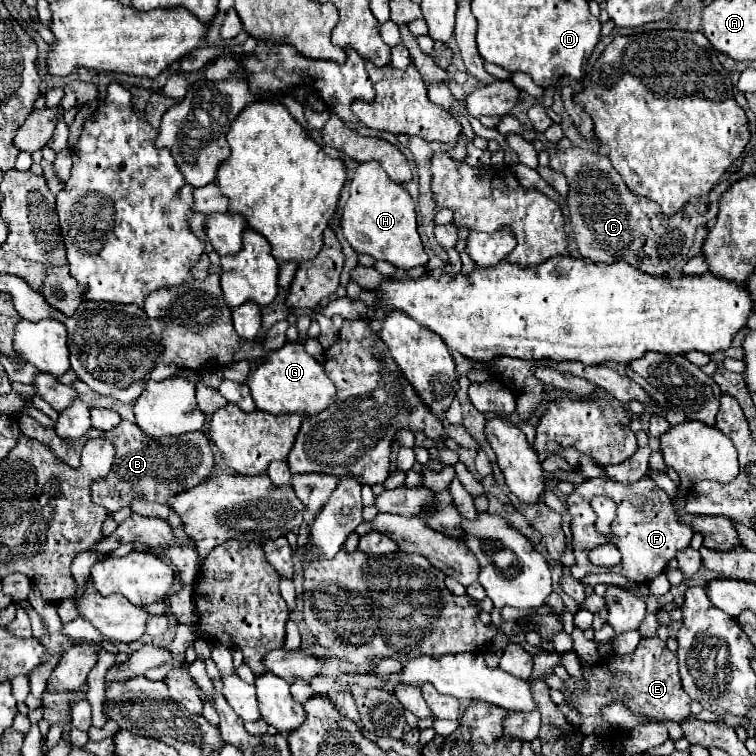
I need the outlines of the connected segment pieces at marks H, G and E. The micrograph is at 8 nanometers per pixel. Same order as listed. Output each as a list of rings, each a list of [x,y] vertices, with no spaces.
[[[376,162],[360,164],[354,170],[350,198],[342,212],[342,234],[358,254],[370,254],[396,268],[410,270],[428,264],[428,254],[416,230],[416,212],[410,194],[402,184],[390,182]]]
[[[286,342],[280,350],[270,354],[264,364],[250,372],[246,384],[252,390],[256,408],[274,416],[280,414],[316,416],[336,400],[336,386],[330,382],[330,378],[326,378],[324,368],[304,350],[302,344],[296,342]]]
[[[652,636],[652,638],[642,638],[636,652],[632,656],[608,656],[604,658],[602,662],[594,664],[592,668],[582,668],[582,676],[586,678],[586,690],[582,690],[574,678],[570,676],[568,680],[564,680],[564,686],[566,690],[570,690],[574,694],[574,700],[572,698],[566,698],[566,704],[572,706],[578,714],[580,714],[580,734],[584,736],[592,736],[596,734],[598,730],[604,732],[604,734],[616,734],[618,728],[612,726],[610,722],[606,722],[602,718],[602,708],[612,704],[612,702],[622,702],[630,712],[642,716],[642,722],[646,722],[644,718],[648,718],[650,722],[662,722],[662,720],[670,720],[670,722],[676,722],[676,724],[682,724],[688,716],[690,716],[690,696],[682,690],[682,684],[680,684],[680,678],[678,678],[678,660],[676,660],[676,654],[672,654],[666,646],[666,642],[662,642],[658,636]]]

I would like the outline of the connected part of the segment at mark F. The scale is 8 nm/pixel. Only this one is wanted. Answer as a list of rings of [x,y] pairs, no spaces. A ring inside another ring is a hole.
[[[648,476],[634,484],[620,484],[610,478],[592,478],[584,484],[578,484],[576,490],[568,496],[568,512],[572,514],[572,532],[574,532],[574,556],[576,564],[570,568],[576,580],[582,580],[588,572],[618,572],[624,574],[632,582],[650,582],[658,574],[668,568],[668,562],[676,558],[676,554],[690,546],[692,530],[686,524],[678,522],[676,510],[666,496],[664,490],[656,486],[656,482]],[[594,496],[608,496],[616,502],[616,518],[608,534],[600,534],[596,530],[596,514],[590,506],[590,498]],[[604,542],[612,542],[618,546],[622,554],[622,562],[614,568],[596,568],[588,562],[588,552],[594,546]]]

